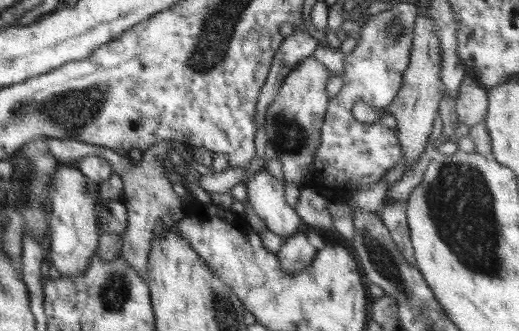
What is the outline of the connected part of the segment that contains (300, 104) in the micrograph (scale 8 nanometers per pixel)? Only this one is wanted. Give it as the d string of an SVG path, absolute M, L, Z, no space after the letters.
M313 55L308 56L286 76L274 102L266 110L266 136L270 146L274 148L278 161L282 164L284 180L298 188L307 188L306 174L308 166L315 160L316 148L320 146L324 114L328 106L329 96L326 84L331 72L320 64Z

